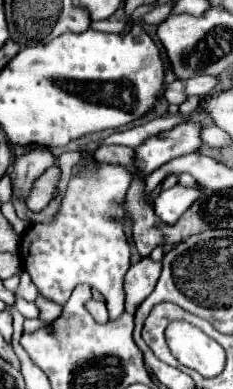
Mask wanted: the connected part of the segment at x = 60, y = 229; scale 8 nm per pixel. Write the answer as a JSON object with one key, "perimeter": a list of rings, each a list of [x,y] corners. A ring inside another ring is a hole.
{"perimeter":[[[95,162],[81,164],[75,168],[75,174],[69,180],[69,188],[55,222],[33,224],[31,228],[27,228],[21,242],[23,268],[31,274],[33,284],[43,296],[51,298],[57,304],[65,304],[77,284],[89,284],[105,296],[110,320],[123,314],[123,274],[129,270],[129,246],[119,218],[123,218],[123,198],[127,194],[131,178],[133,176],[119,166],[97,166]]]}

